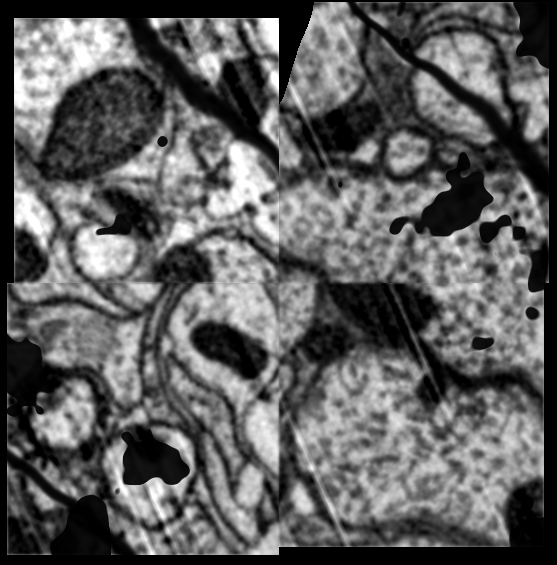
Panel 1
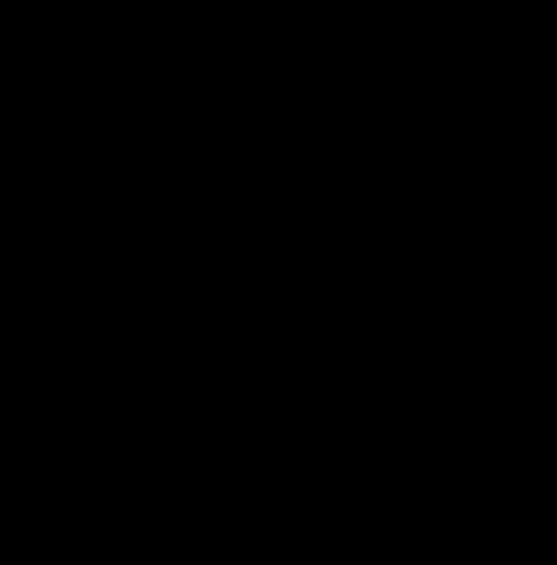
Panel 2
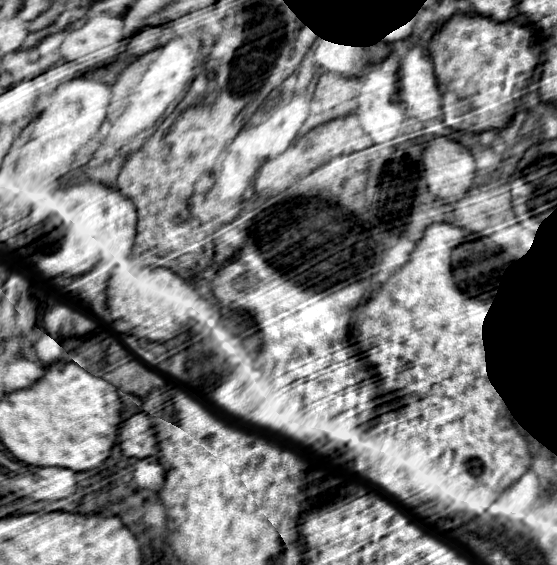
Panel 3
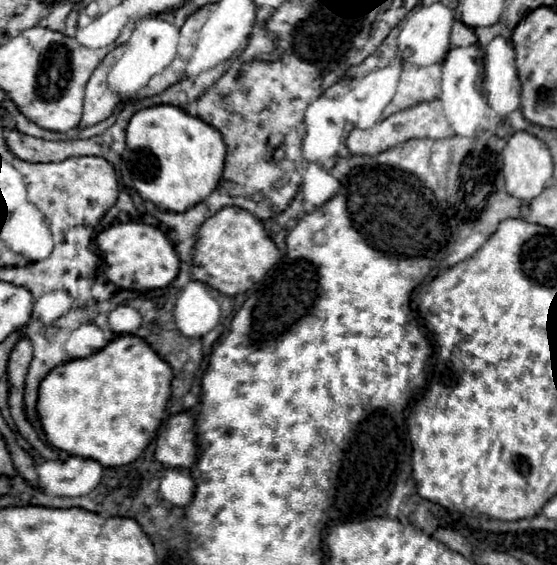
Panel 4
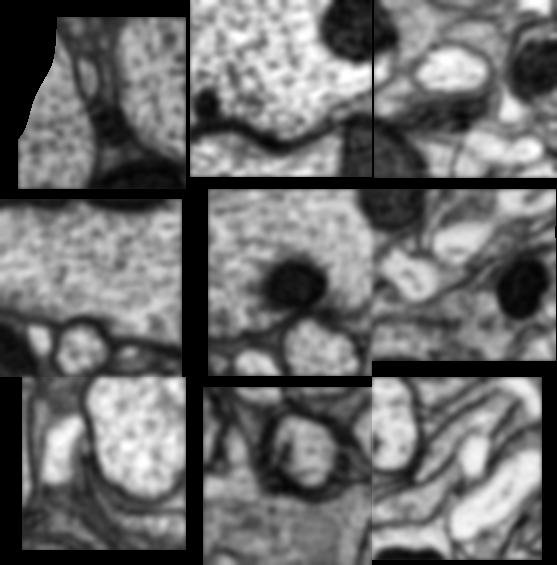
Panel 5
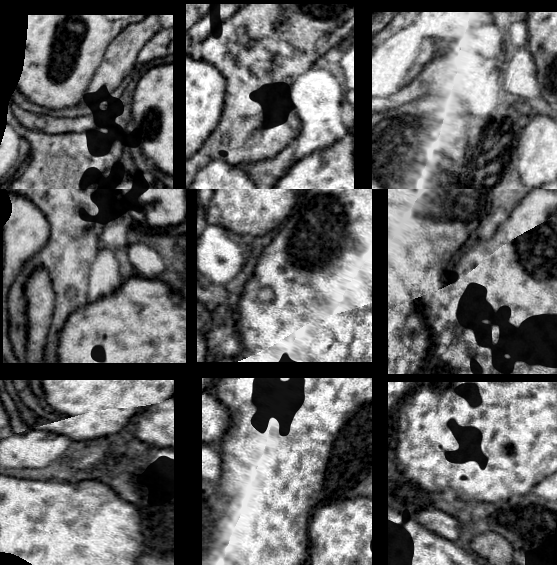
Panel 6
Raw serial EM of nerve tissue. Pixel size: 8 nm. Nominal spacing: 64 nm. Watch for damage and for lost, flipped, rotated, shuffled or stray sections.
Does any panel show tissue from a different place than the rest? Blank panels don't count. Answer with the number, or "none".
none

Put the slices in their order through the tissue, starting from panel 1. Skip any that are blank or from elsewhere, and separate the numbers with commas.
1, 5, 6, 4, 3

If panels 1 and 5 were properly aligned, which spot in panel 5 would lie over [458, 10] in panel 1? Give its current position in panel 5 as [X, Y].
[124, 518]

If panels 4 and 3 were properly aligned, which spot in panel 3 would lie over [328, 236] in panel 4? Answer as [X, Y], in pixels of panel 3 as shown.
[251, 280]

